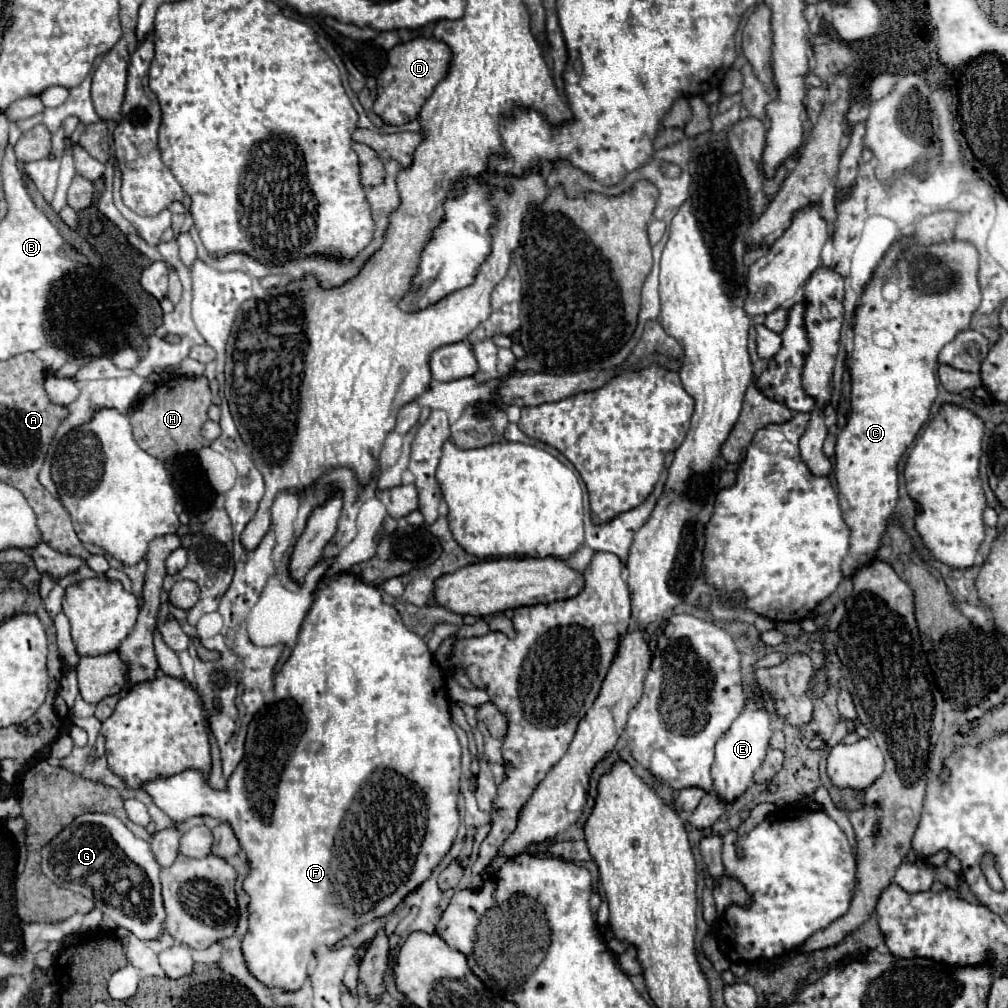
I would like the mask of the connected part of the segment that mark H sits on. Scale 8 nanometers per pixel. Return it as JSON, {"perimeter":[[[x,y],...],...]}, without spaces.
{"perimeter":[[[179,376],[161,384],[153,394],[149,394],[129,416],[137,444],[159,460],[169,456],[193,452],[203,448],[201,428],[209,420],[207,410],[211,406],[211,390],[205,376],[187,378]]]}

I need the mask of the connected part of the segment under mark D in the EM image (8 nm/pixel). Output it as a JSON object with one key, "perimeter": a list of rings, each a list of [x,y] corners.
{"perimeter":[[[413,38],[409,42],[397,44],[389,50],[389,60],[385,70],[377,76],[377,100],[373,112],[379,114],[387,124],[401,126],[419,116],[421,106],[433,94],[433,88],[447,76],[451,64],[451,50],[441,40]]]}

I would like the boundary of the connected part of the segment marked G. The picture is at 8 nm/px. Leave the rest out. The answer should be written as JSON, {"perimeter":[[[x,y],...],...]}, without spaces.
{"perimeter":[[[85,812],[65,828],[65,834],[53,838],[41,854],[41,868],[49,880],[93,900],[95,908],[135,938],[147,942],[159,940],[165,934],[165,908],[159,884],[161,866],[149,842],[137,838],[117,816]]]}

